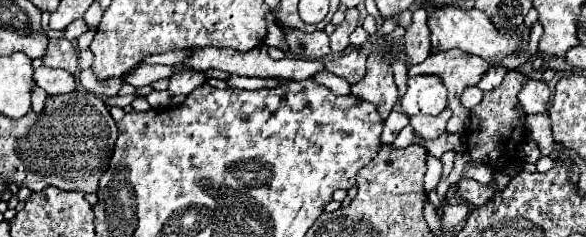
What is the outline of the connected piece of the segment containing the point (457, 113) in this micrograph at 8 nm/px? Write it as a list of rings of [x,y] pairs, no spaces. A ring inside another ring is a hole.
[[[445,51],[429,55],[423,63],[409,67],[407,77],[415,75],[435,75],[443,81],[449,91],[449,107],[453,109],[453,117],[447,121],[447,131],[463,131],[467,127],[469,109],[461,107],[461,93],[469,85],[477,85],[481,75],[487,71],[487,63],[475,55],[467,55],[463,51]]]

